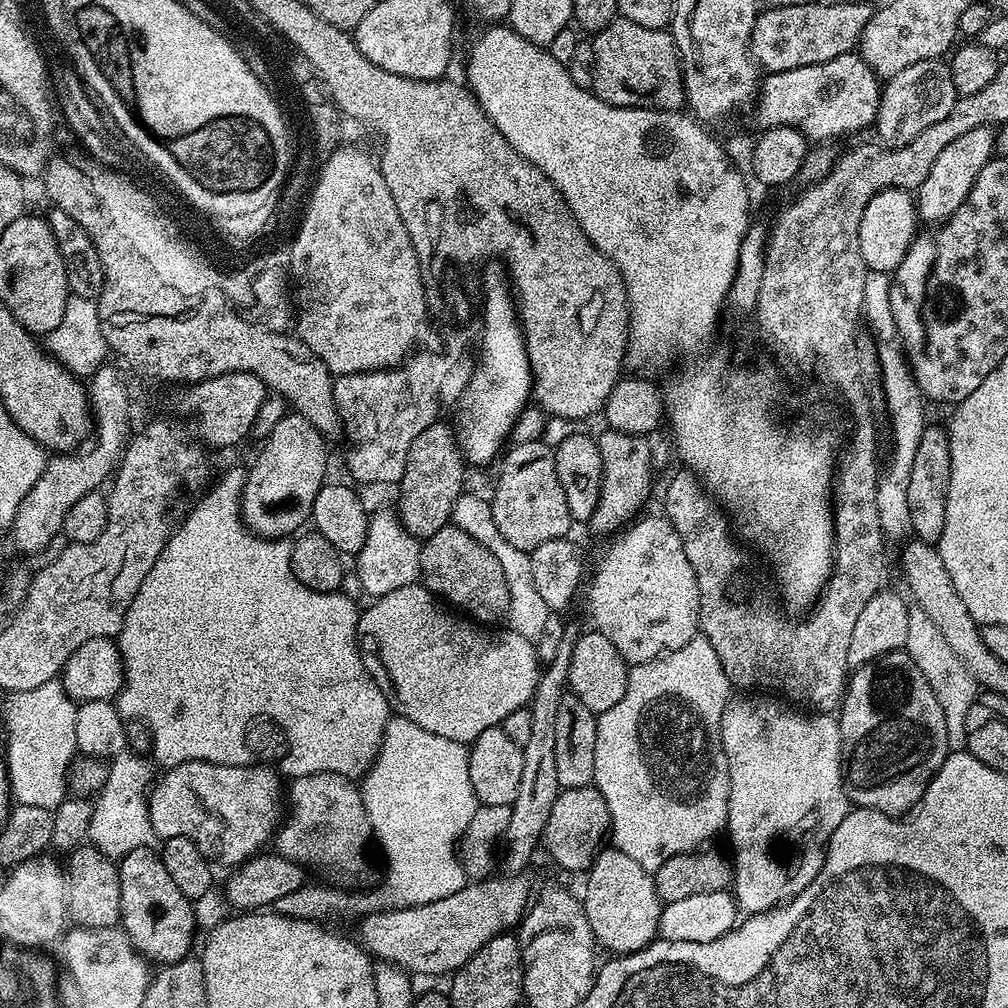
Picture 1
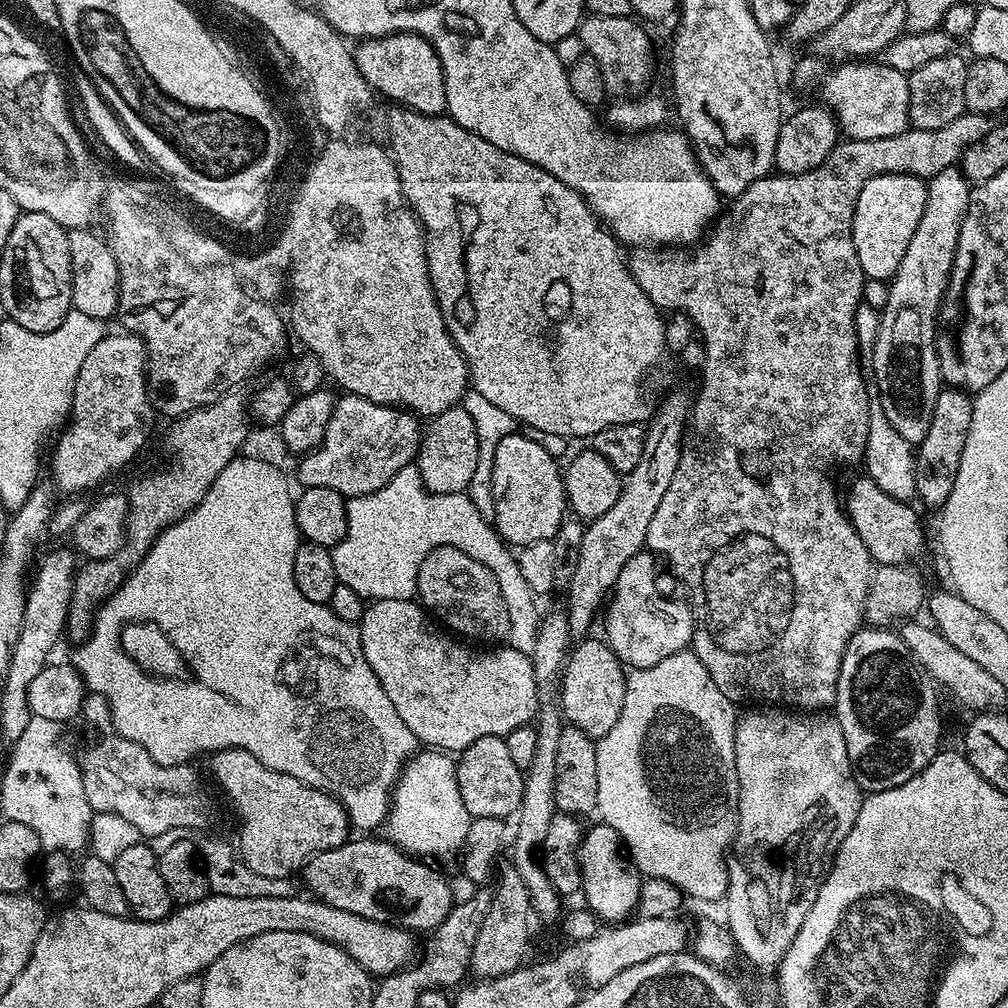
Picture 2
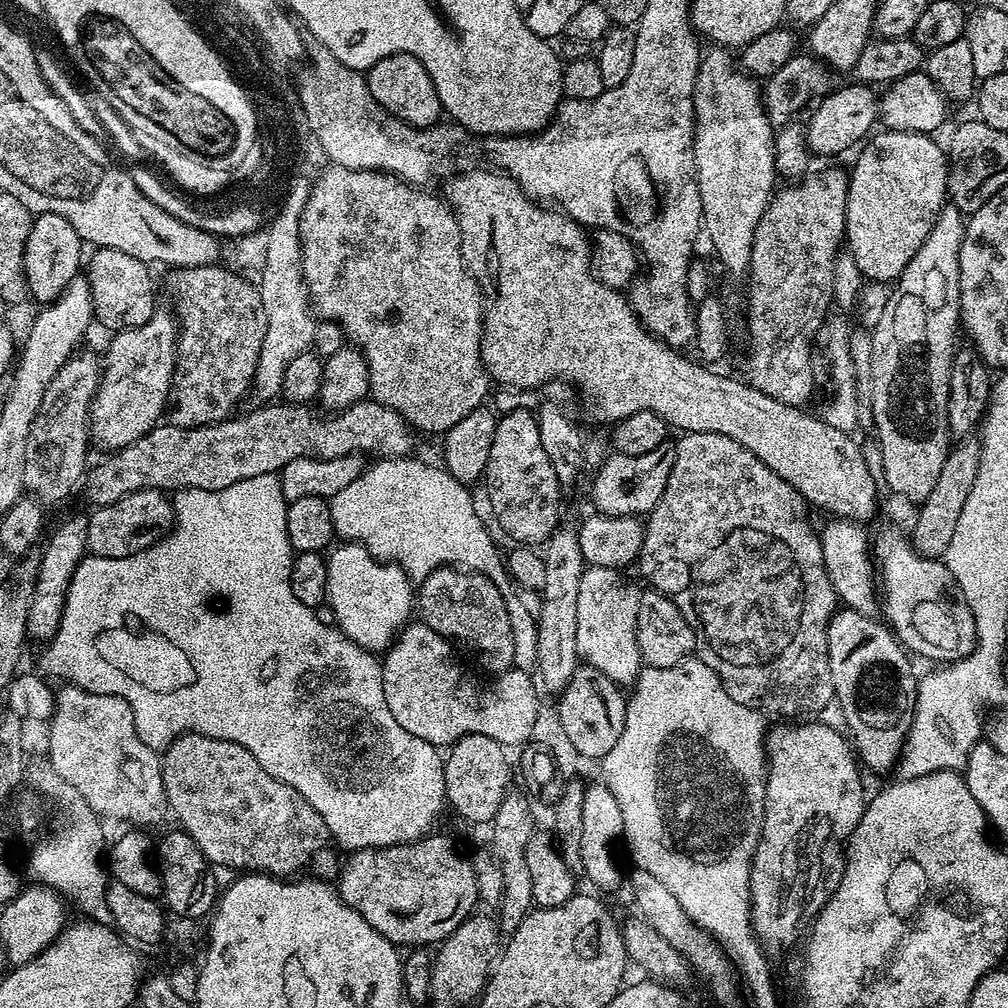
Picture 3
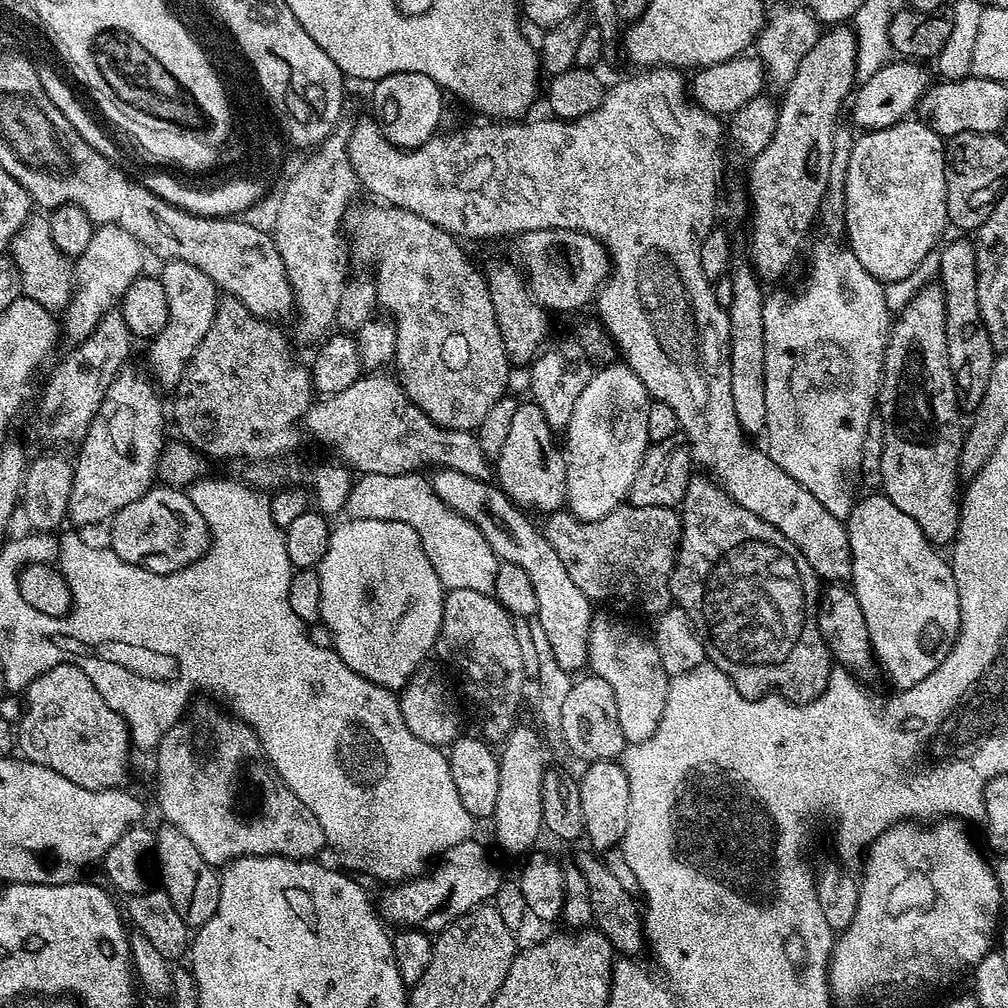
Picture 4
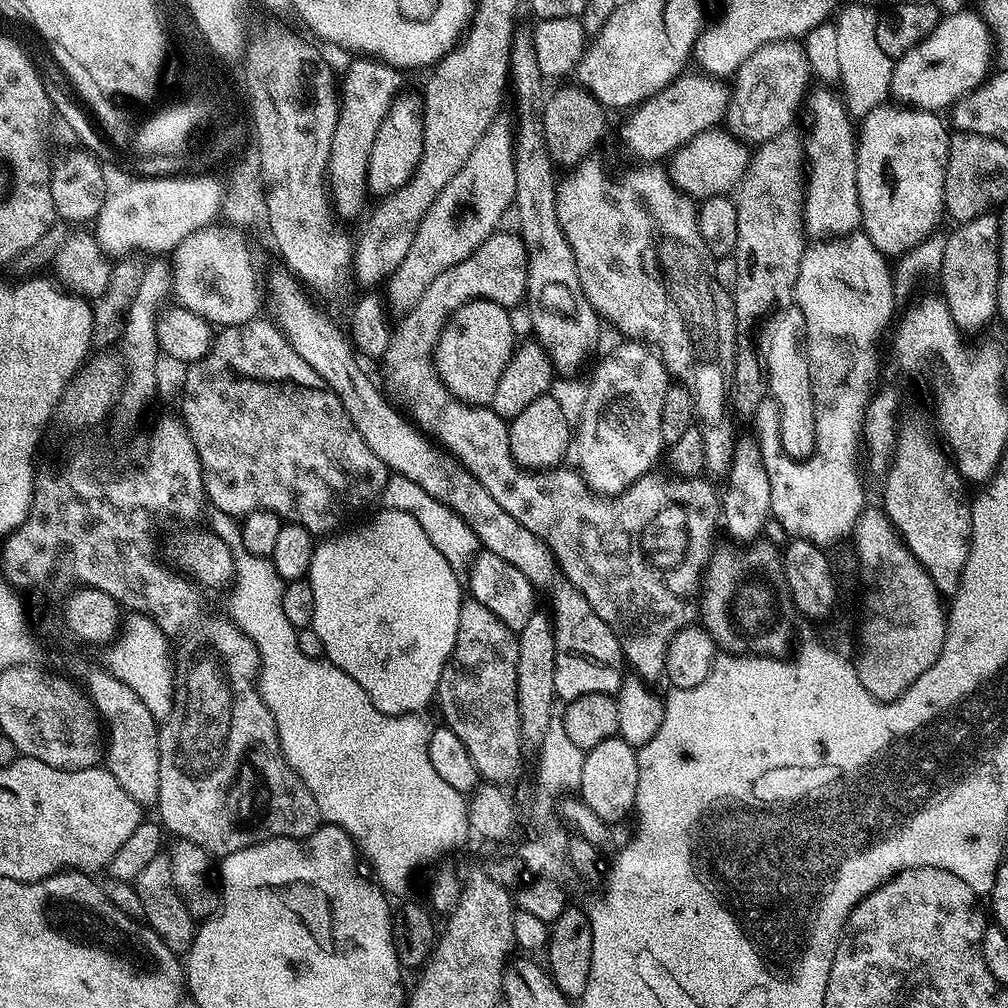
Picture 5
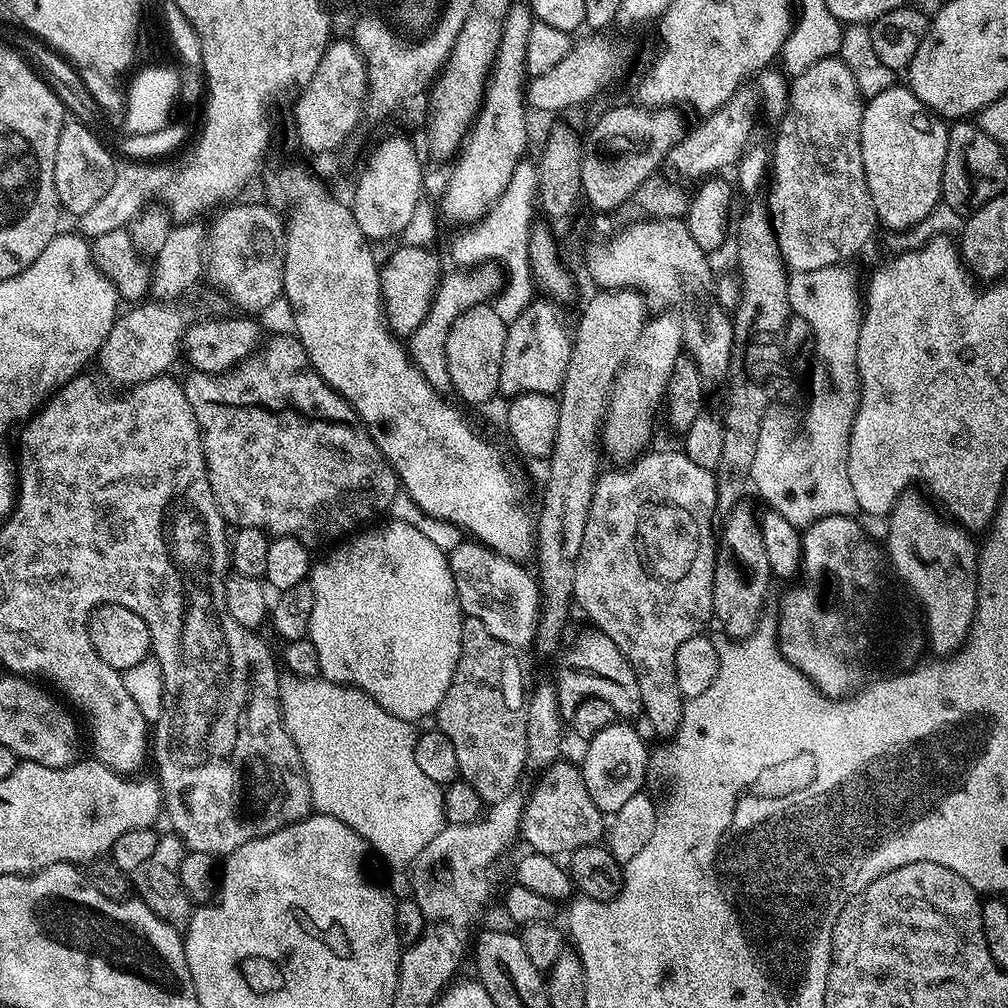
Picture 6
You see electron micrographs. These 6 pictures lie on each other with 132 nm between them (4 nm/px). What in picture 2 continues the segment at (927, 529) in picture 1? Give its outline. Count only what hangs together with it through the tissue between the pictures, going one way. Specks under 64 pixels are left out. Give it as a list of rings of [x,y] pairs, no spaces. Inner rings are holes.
[[[941,387],[934,418],[930,418],[930,430],[915,449],[915,495],[933,510],[943,508],[950,498],[950,490],[954,490],[954,478],[958,478],[958,466],[962,462],[962,446],[966,446],[966,434],[970,430],[972,402],[973,397],[962,388]]]

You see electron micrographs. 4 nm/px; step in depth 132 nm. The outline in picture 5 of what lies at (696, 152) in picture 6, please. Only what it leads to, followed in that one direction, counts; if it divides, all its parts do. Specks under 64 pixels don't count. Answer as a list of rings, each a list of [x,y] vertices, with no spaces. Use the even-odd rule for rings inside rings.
[[[799,39],[778,40],[754,50],[754,54],[750,54],[746,62],[742,62],[734,77],[736,85],[733,83],[730,88],[726,117],[727,131],[734,133],[749,146],[765,144],[770,138],[789,131],[795,125],[792,123],[796,120],[796,111],[799,110],[800,103],[805,103],[804,91],[808,88],[808,76],[810,78],[807,52]]]

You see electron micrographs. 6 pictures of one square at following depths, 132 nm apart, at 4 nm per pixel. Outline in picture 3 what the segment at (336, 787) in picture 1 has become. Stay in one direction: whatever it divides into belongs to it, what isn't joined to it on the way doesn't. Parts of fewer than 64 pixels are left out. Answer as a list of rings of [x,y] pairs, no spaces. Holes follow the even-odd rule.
[[[188,732],[163,749],[160,769],[170,812],[180,819],[179,827],[198,842],[198,850],[202,850],[209,865],[221,864],[248,874],[288,878],[299,873],[296,872],[299,868],[307,864],[309,867],[315,852],[329,843],[328,827],[322,822],[322,814],[318,814],[298,790],[266,774],[266,770],[258,766],[258,758],[234,742]]]

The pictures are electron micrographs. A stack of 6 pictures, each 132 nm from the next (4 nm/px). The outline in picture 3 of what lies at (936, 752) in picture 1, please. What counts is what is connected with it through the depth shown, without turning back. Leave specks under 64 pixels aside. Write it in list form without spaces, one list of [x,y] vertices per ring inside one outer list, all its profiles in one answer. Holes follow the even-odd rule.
[[[846,607],[832,613],[832,620],[828,623],[828,669],[830,678],[834,678],[835,703],[840,704],[840,712],[848,723],[846,732],[859,763],[872,772],[888,772],[891,768],[893,771],[904,745],[908,743],[908,731],[912,729],[916,709],[918,683],[917,673],[912,673],[911,662],[904,645],[896,639],[892,629],[879,619],[858,614]]]

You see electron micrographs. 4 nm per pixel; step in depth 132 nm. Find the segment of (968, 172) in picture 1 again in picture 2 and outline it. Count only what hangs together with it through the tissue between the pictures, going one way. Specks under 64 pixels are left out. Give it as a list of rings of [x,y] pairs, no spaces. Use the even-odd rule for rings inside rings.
[[[956,166],[942,170],[937,176],[931,177],[927,185],[926,210],[922,210],[918,230],[914,230],[914,238],[910,238],[910,246],[906,246],[906,254],[902,254],[902,262],[887,285],[888,301],[879,313],[880,329],[870,355],[872,372],[876,375],[874,383],[880,388],[882,410],[886,412],[894,430],[911,446],[918,446],[926,438],[926,432],[930,430],[930,418],[934,418],[934,406],[938,402],[938,394],[942,387],[936,349],[938,317],[940,306],[944,303],[944,291],[948,288],[948,279],[952,273],[958,234],[962,230],[962,222],[966,218],[972,193],[968,180]]]

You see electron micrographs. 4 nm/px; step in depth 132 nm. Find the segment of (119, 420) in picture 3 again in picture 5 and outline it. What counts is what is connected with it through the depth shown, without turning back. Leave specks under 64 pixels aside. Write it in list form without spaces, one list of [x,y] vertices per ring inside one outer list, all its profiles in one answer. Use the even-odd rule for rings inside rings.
[[[215,222],[207,228],[200,228],[194,234],[182,238],[178,246],[170,253],[172,270],[171,295],[176,296],[175,303],[179,307],[198,314],[213,326],[235,326],[247,324],[259,317],[262,308],[262,292],[256,281],[256,268],[252,262],[252,252],[248,249],[248,240],[239,227],[229,226],[224,222]]]

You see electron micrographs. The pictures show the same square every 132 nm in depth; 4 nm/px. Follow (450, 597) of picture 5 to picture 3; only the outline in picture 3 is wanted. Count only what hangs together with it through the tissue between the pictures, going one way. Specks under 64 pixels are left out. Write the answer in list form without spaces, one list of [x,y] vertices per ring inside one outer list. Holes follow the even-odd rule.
[[[344,542],[341,548],[333,547],[328,562],[327,607],[332,607],[336,615],[335,627],[355,642],[359,648],[365,648],[369,654],[383,654],[392,646],[393,640],[400,635],[400,629],[414,616],[414,584],[399,564],[385,562],[371,556],[358,542]]]

